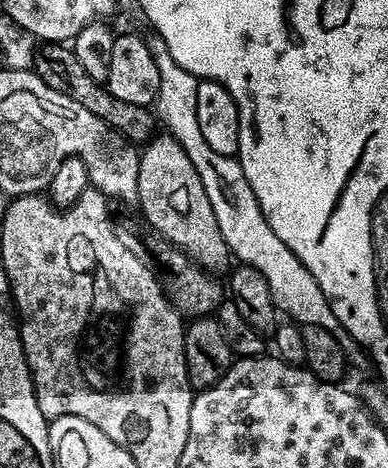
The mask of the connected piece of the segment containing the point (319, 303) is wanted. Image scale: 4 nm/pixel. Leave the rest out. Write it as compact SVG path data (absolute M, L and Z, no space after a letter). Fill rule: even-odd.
M150 34L148 41L149 48L155 57L155 65L159 65L159 93L155 104L156 118L159 120L160 126L162 123L165 126L162 128L168 134L175 136L183 145L187 157L191 157L191 165L195 165L195 173L199 173L199 181L203 181L203 189L207 189L207 201L211 201L211 209L215 209L215 221L219 221L223 241L227 241L232 258L238 264L259 269L259 273L263 273L263 277L267 277L267 285L271 285L271 297L278 312L285 314L286 311L289 314L286 316L290 320L301 325L319 325L319 329L327 329L331 333L331 337L335 337L335 341L339 341L342 345L348 344L350 338L347 329L343 329L339 317L335 317L335 313L331 313L331 305L327 301L323 289L315 281L315 277L311 277L307 265L303 265L303 261L299 261L297 254L291 249L287 249L287 245L283 245L283 241L279 241L279 237L275 237L271 225L265 220L263 209L243 173L240 158L215 153L215 149L211 149L211 145L207 145L207 140L203 138L203 132L199 130L199 120L195 118L195 93L199 82L197 76L183 70L179 61L175 61L175 57L171 57L161 35Z

